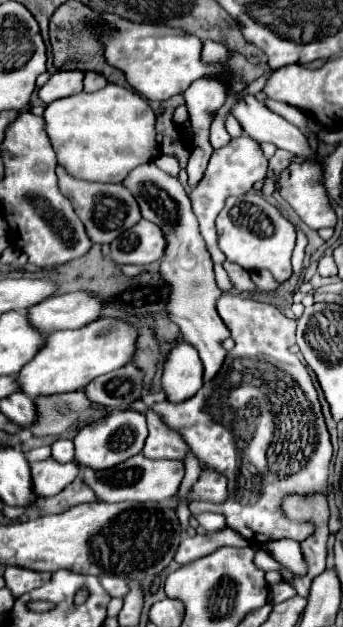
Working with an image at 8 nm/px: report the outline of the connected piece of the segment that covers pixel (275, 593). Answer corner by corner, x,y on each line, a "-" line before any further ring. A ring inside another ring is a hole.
282,580
280,584
274,584
274,586
270,588
270,604
272,604
272,606
274,606
274,604
280,604
280,602
292,598
294,594
296,594
294,588
290,588
290,584

